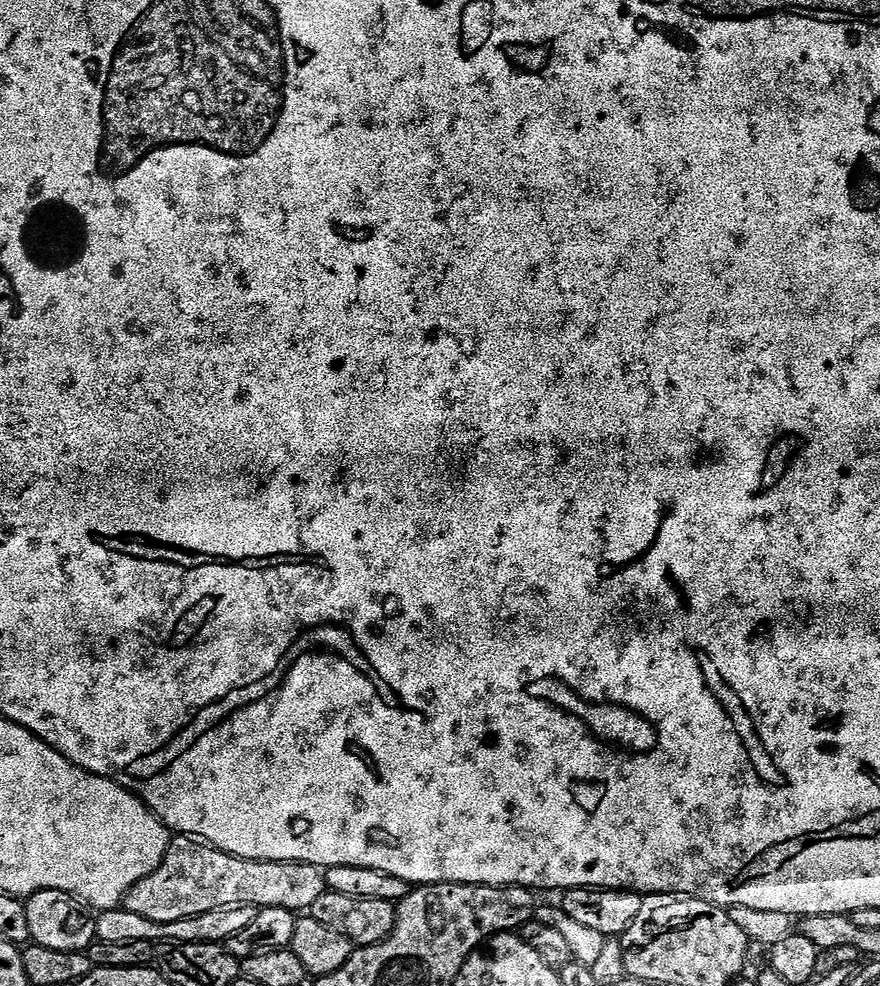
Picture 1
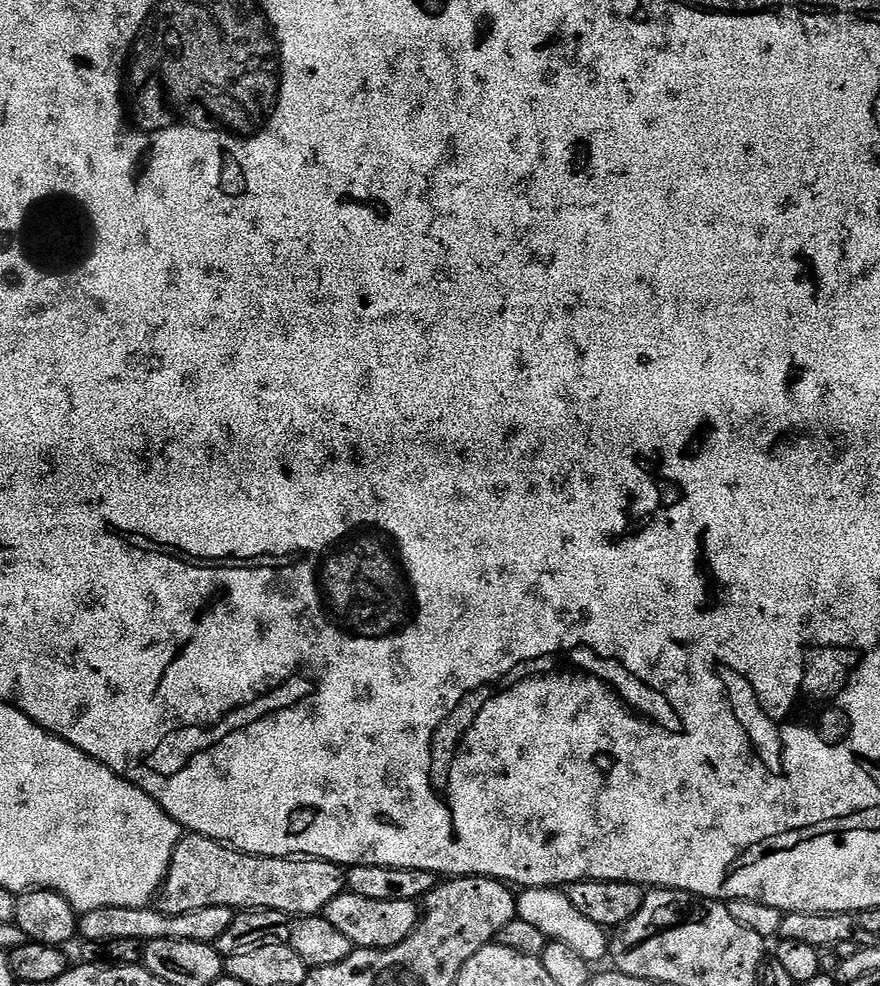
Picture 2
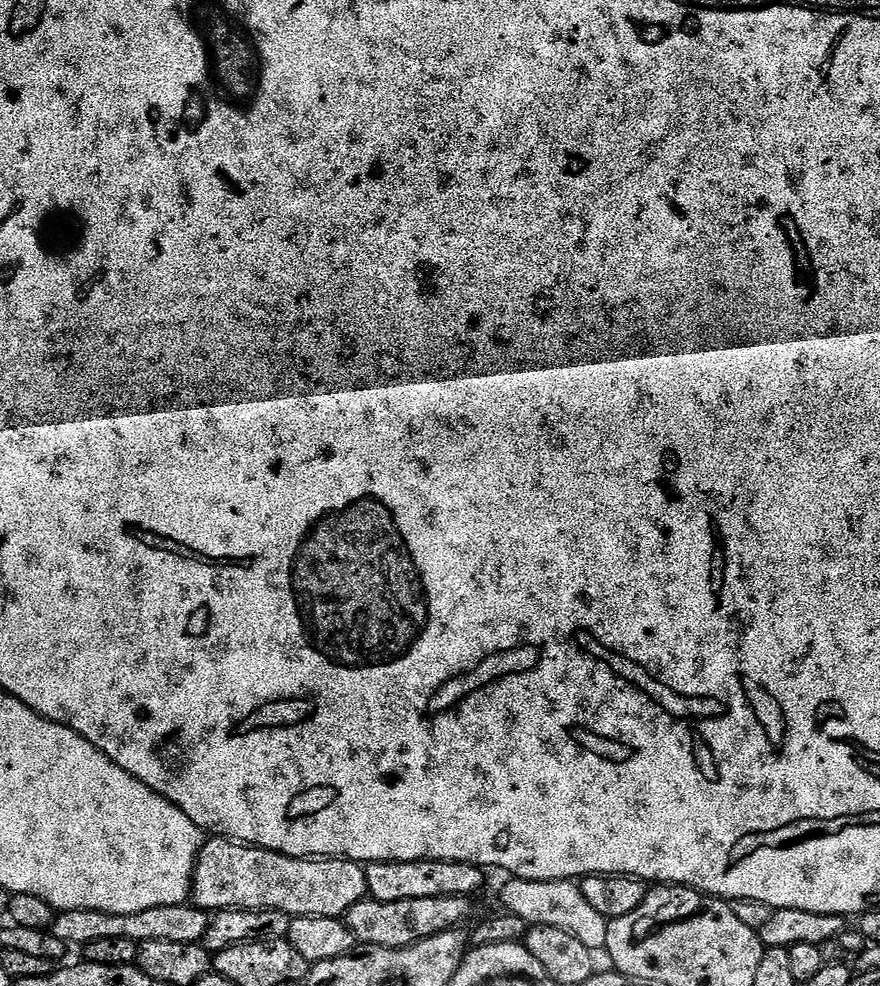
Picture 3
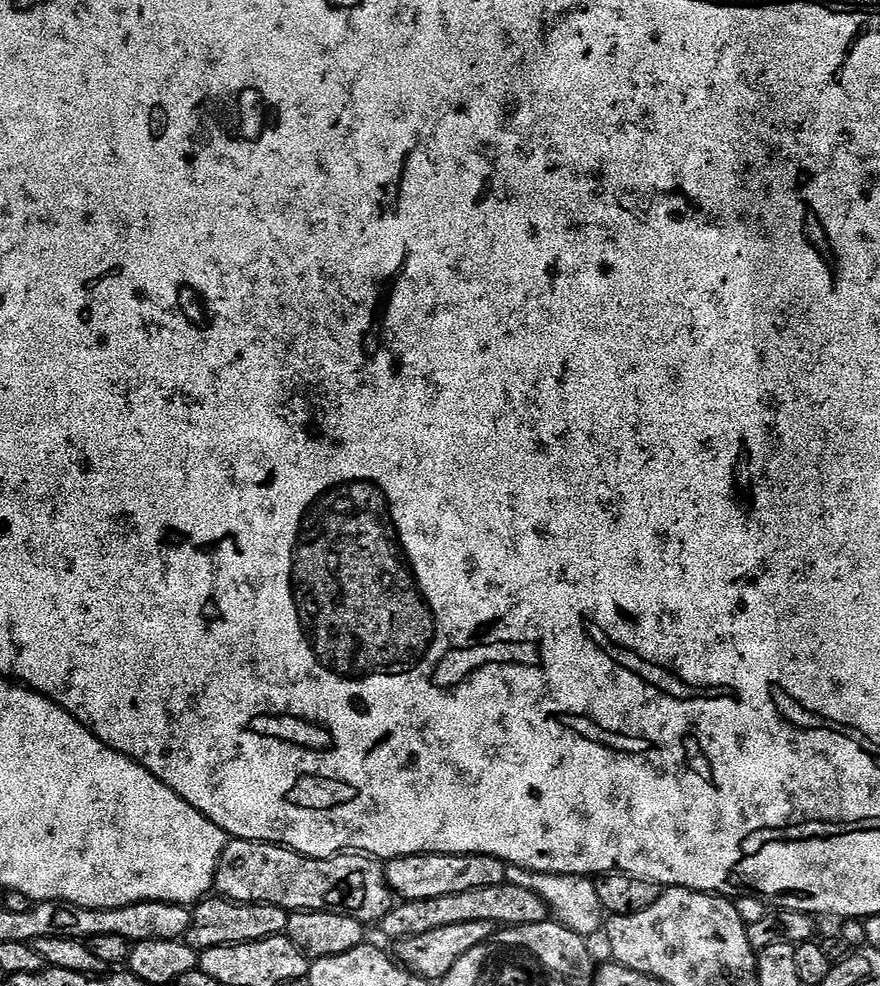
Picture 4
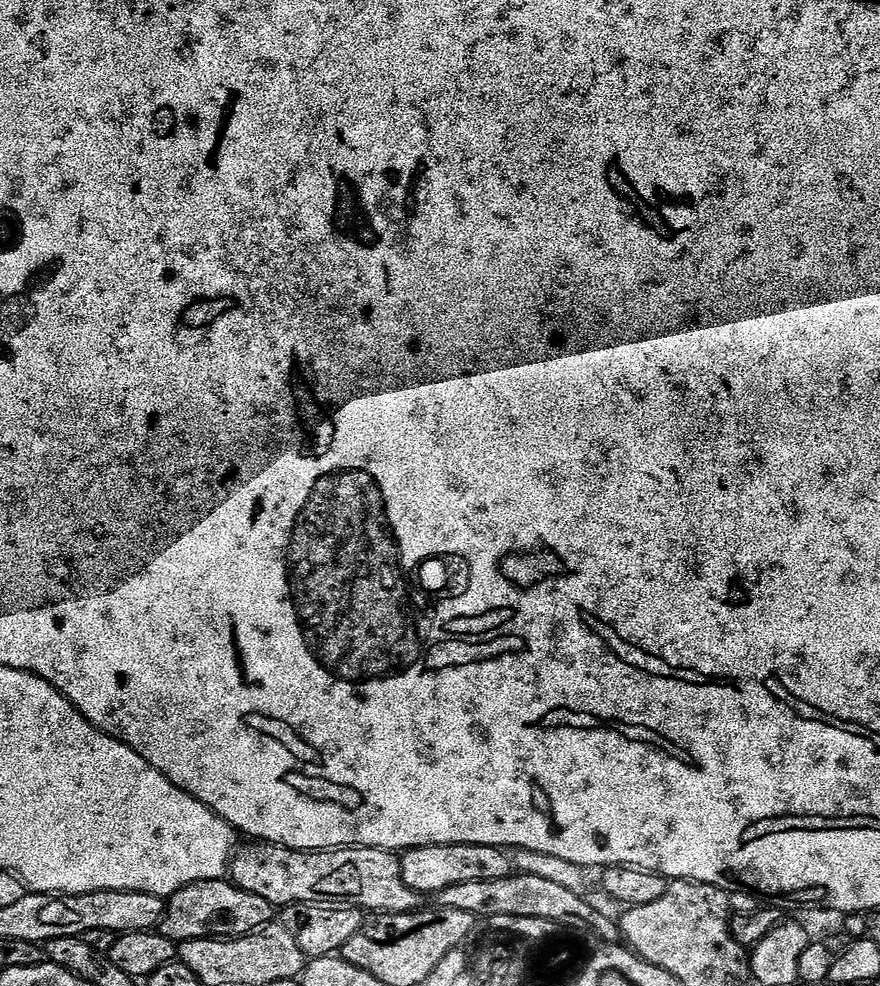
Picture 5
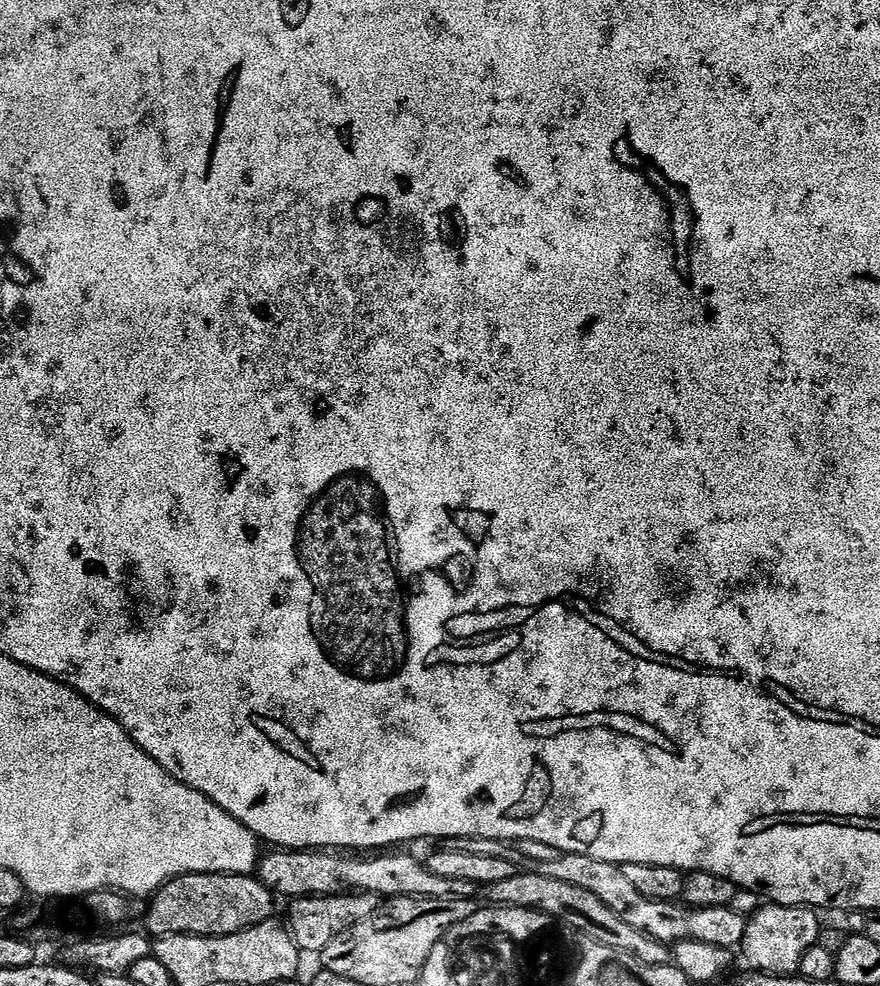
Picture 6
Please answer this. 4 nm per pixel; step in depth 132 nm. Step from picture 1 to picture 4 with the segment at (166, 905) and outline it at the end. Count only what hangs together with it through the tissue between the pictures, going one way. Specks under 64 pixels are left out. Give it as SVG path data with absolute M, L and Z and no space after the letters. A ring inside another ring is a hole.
M229 839L216 867L215 891L235 904L273 904L294 912L340 912L365 926L375 925L394 907L384 864L367 854L341 854L315 860L278 844Z

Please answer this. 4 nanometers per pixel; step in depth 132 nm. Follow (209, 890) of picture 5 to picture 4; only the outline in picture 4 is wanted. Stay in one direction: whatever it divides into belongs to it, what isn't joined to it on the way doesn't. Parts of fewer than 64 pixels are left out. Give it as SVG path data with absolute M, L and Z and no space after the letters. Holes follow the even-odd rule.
M205 898L191 909L192 921L182 939L197 954L214 946L227 944L249 944L255 940L265 940L267 936L279 936L288 931L288 909L273 904L235 904L223 898Z

